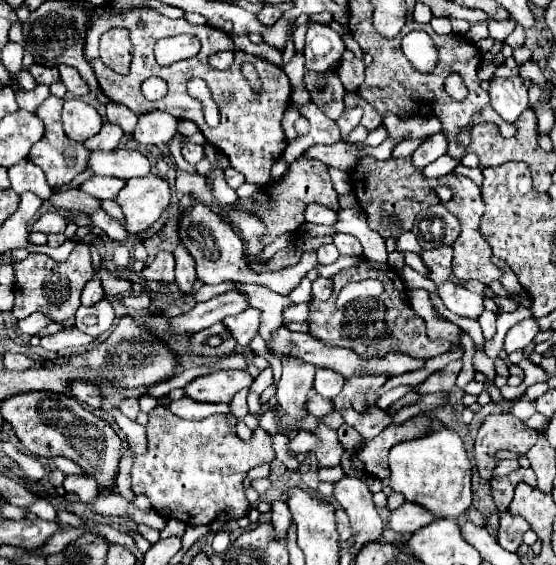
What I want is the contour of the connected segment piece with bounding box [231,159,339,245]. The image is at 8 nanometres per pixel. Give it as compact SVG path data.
M299 159L297 163L291 165L289 173L285 177L281 177L275 183L267 183L263 185L257 193L253 193L253 197L249 199L237 199L231 207L251 207L251 211L255 211L259 215L259 219L263 219L267 231L265 231L265 245L273 243L279 235L299 235L301 233L301 225L305 223L305 207L311 203L319 203L325 205L329 209L339 209L337 205L337 191L333 189L331 177L329 177L329 167L325 163L315 163L315 161L303 161Z

